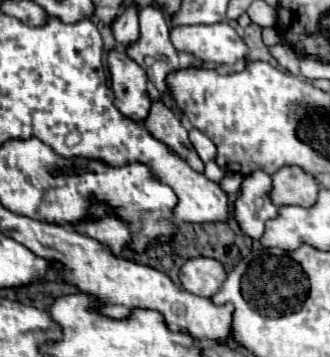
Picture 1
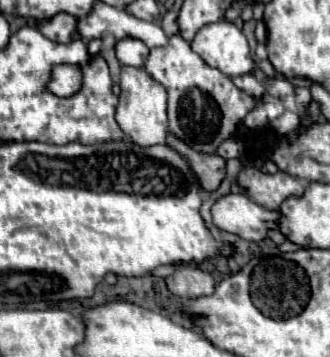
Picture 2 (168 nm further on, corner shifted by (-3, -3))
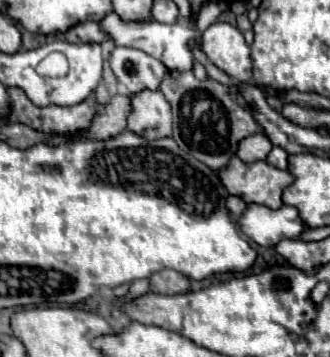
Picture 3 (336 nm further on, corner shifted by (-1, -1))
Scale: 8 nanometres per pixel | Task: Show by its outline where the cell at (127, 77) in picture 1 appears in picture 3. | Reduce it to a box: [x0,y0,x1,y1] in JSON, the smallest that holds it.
[127,89,171,141]

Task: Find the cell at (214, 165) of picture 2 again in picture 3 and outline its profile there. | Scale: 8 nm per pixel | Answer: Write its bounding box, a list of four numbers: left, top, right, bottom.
[217,157,295,209]

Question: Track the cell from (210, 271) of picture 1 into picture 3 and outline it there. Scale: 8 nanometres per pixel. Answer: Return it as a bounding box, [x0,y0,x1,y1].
[149,269,191,295]

